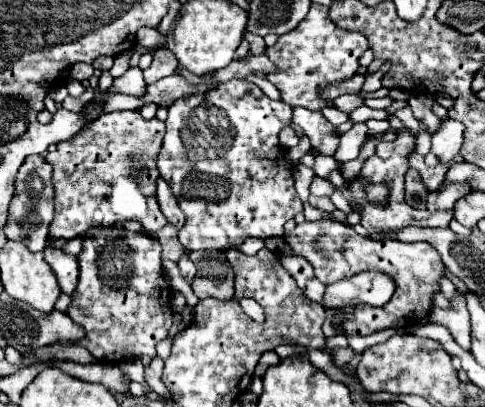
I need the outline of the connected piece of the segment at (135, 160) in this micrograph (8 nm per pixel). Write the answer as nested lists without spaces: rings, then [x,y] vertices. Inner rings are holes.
[[[124,110],[102,114],[72,140],[56,144],[56,150],[46,154],[46,162],[54,168],[56,192],[56,216],[50,224],[52,240],[72,240],[92,226],[116,226],[126,220],[140,222],[148,234],[158,232],[166,224],[156,202],[156,158],[164,132],[164,122],[158,118],[144,120],[138,110]],[[136,164],[144,168],[140,176],[132,176]]]

